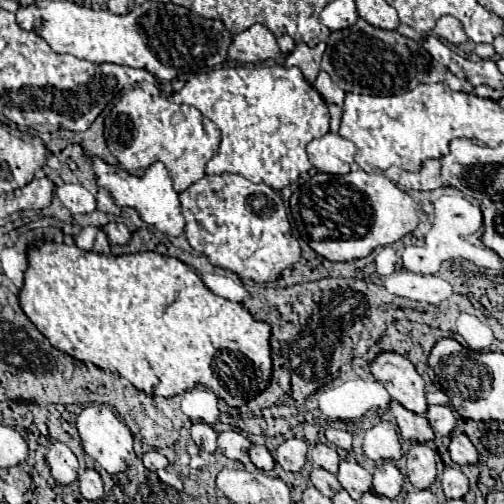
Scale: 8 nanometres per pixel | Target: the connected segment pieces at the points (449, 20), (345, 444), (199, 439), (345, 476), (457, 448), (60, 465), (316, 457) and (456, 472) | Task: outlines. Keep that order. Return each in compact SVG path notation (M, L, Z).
M450 15L438 19L438 23L436 23L436 27L434 27L434 33L436 33L438 37L454 43L454 45L464 43L464 41L468 39L466 33L464 33L464 29L462 29L462 23L460 23L458 19L450 17Z
M328 427L326 429L326 439L330 443L334 443L336 447L342 447L342 449L350 449L352 447L352 435L348 431L342 431L342 429Z
M206 423L192 425L192 439L204 451L216 451L216 431Z
M340 461L338 481L356 501L362 497L362 493L372 489L372 473L362 469L356 461Z
M466 433L452 435L448 451L450 451L452 461L458 463L458 465L468 465L468 463L476 463L478 461L478 453L476 453L474 445L470 443L470 439L466 437Z
M52 443L46 461L50 465L52 477L58 483L68 485L68 483L76 481L76 475L78 475L78 459L76 459L76 455L64 443Z
M318 443L318 445L312 447L314 467L322 467L322 469L326 469L330 473L336 473L338 471L338 461L340 461L340 457L338 457L334 447L324 445L324 443Z
M458 465L446 467L442 473L442 489L448 499L460 499L468 493L468 477Z

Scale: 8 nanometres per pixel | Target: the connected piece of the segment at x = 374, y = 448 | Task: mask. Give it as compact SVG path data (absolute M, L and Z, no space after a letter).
M382 421L374 427L370 427L364 435L364 445L362 445L366 457L374 461L396 461L400 459L400 443L398 443L398 433L396 427L388 421Z

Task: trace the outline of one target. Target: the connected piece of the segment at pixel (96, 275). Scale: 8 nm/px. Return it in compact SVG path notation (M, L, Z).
M40 241L38 245L30 247L26 253L28 269L24 273L24 285L18 293L18 301L26 317L36 325L36 329L60 351L68 353L70 357L78 361L90 361L100 369L108 369L112 373L118 373L120 377L126 377L136 389L148 393L148 395L162 395L162 397L172 397L178 395L194 385L204 385L210 391L214 391L220 399L224 399L232 407L240 407L254 395L258 395L270 381L270 371L272 371L272 359L270 359L270 325L254 321L248 309L244 309L240 303L232 303L224 297L214 295L202 281L200 277L182 261L174 257L166 257L160 253L132 253L132 255L100 255L94 251L84 251L76 247L74 243L56 243L56 241Z

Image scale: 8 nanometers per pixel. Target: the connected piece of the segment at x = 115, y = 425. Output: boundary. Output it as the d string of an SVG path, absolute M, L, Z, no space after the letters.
M88 405L88 407L84 407L82 413L76 419L76 427L78 427L78 433L82 437L84 451L94 461L98 461L108 473L112 473L112 475L122 473L134 463L136 453L132 449L132 433L126 427L126 423L122 419L118 419L108 405Z

